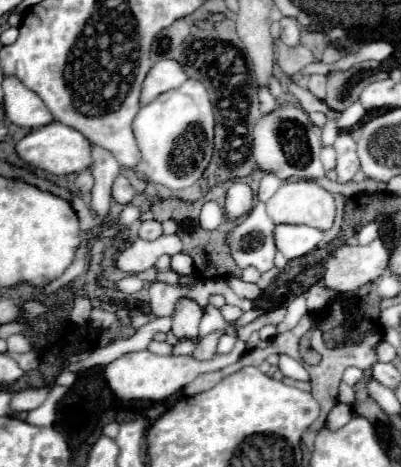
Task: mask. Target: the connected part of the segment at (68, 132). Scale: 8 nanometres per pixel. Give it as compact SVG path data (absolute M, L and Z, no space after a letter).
M50 123L50 125L44 125L40 129L34 129L30 131L24 139L18 141L16 145L16 153L20 155L20 159L36 169L42 169L42 171L48 171L52 175L70 175L70 173L80 173L84 169L90 167L92 159L90 159L90 145L88 145L88 139L64 125L64 123Z

